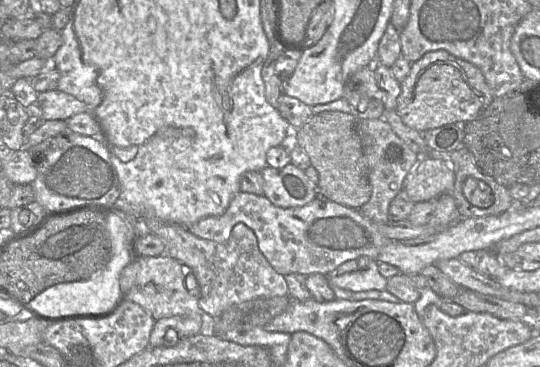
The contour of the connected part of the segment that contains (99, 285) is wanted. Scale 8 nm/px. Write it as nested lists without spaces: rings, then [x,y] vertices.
[[[108,210],[107,226],[114,251],[114,257],[108,267],[101,274],[85,282],[61,283],[46,289],[28,303],[31,312],[39,316],[57,316],[83,312],[99,313],[111,307],[119,294],[120,274],[130,263],[131,257],[127,249],[126,217],[117,216]]]

